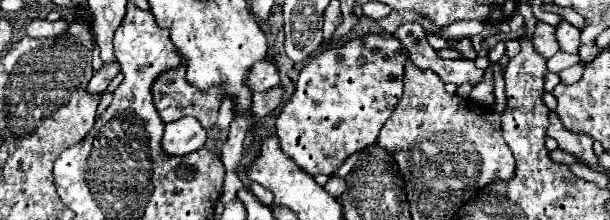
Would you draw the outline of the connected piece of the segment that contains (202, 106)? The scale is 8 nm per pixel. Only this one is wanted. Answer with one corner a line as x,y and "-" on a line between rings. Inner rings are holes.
184,60
180,68
164,72
164,76
158,76
156,84
152,86
152,94
156,110
160,112
160,118
164,122
172,122
184,116
194,116
204,128
216,124
218,108
222,104
220,88
200,92
198,88
192,88
186,82

